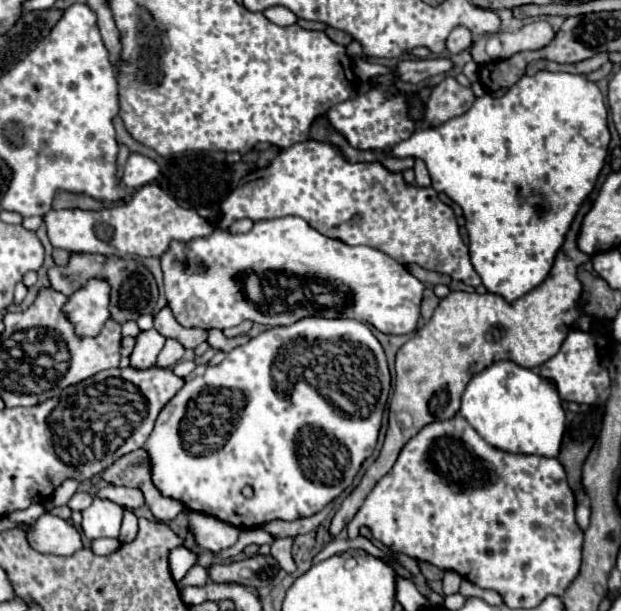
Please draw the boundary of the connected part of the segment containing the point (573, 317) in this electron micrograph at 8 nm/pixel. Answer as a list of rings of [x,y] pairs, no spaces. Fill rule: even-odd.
[[[565,250],[557,252],[555,264],[549,276],[531,292],[517,298],[515,302],[505,302],[497,294],[469,294],[469,292],[451,292],[447,298],[439,302],[431,320],[415,332],[397,352],[395,360],[395,394],[389,404],[389,428],[385,434],[385,442],[379,458],[369,466],[359,486],[343,500],[339,510],[331,520],[331,536],[337,536],[347,522],[357,514],[365,496],[383,478],[391,466],[395,464],[401,448],[409,438],[413,438],[425,424],[437,420],[449,420],[459,412],[459,400],[467,386],[467,382],[483,368],[487,368],[495,360],[511,360],[519,366],[527,366],[529,370],[541,366],[549,358],[559,352],[561,342],[565,340],[571,326],[579,326],[583,330],[591,330],[595,326],[593,318],[579,312],[579,294],[581,282],[577,280],[577,266],[589,260],[587,254],[577,254],[567,258]],[[493,334],[493,342],[485,344],[485,340]],[[399,412],[411,414],[411,426],[401,428],[397,422]]]

